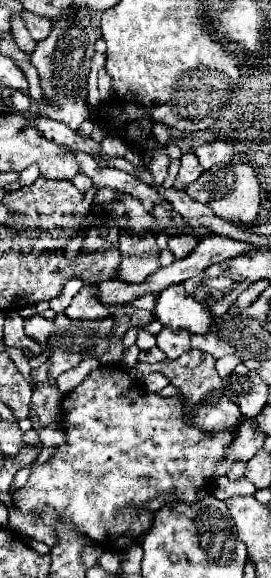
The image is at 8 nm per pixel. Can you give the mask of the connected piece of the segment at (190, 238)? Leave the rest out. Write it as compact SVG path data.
M181 234L177 237L169 237L169 249L173 251L175 259L183 259L197 245L198 237L192 234Z

